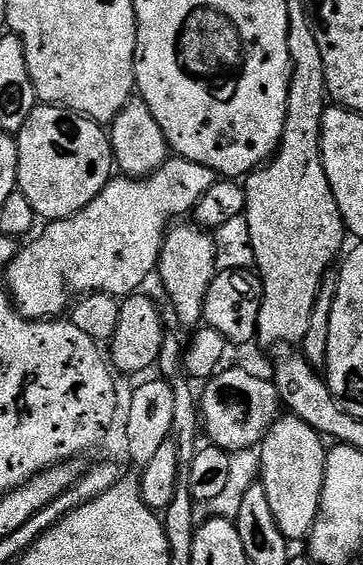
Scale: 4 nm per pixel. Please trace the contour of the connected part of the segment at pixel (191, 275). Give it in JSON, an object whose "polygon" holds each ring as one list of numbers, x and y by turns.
{"polygon":[[194,223,177,225,167,232,166,242,162,244,156,277,162,280,163,291,170,296,170,301,174,304,173,312,176,317,194,317,194,313,202,313,206,292,216,272,214,238]]}

